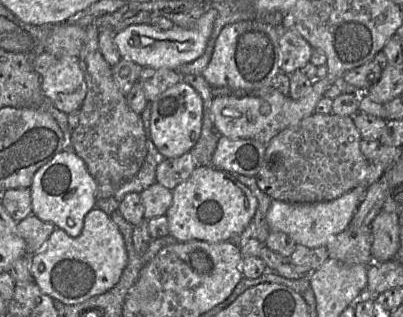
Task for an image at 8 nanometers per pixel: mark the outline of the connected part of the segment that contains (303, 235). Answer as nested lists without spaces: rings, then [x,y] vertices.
[[[357,185],[336,199],[317,203],[296,204],[272,200],[266,215],[269,229],[286,233],[298,245],[311,248],[326,246],[334,236],[349,226],[366,189],[364,185]]]

